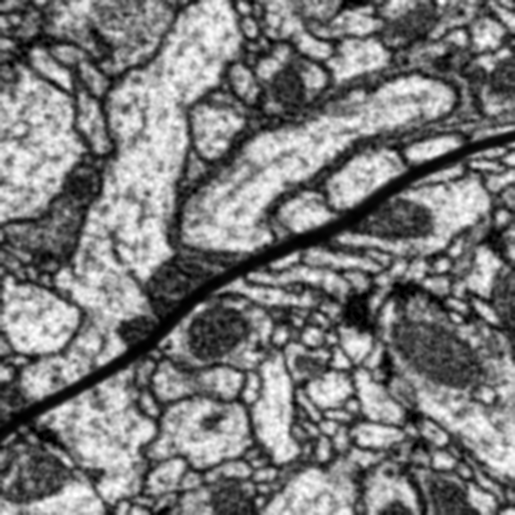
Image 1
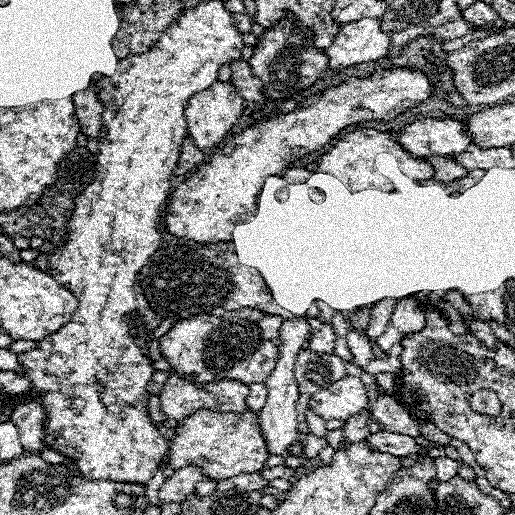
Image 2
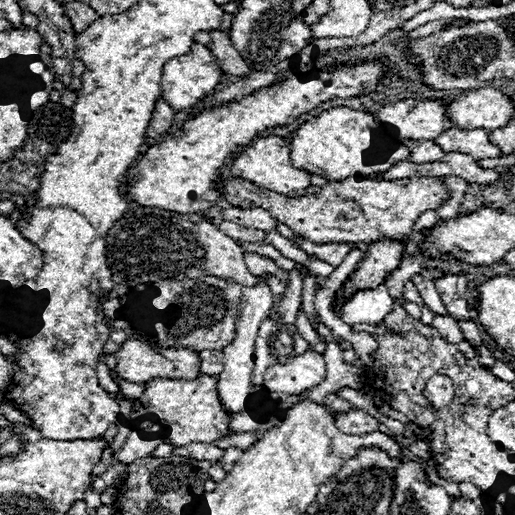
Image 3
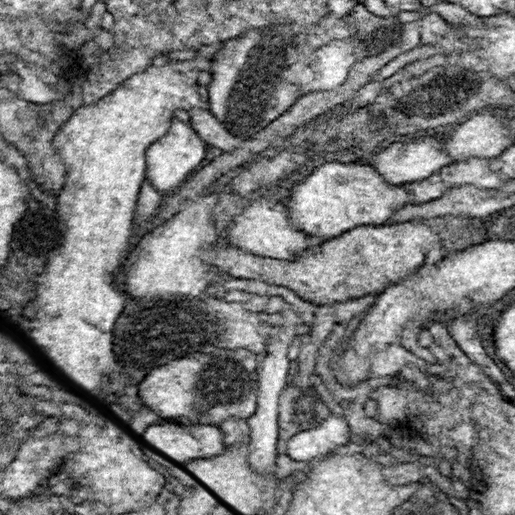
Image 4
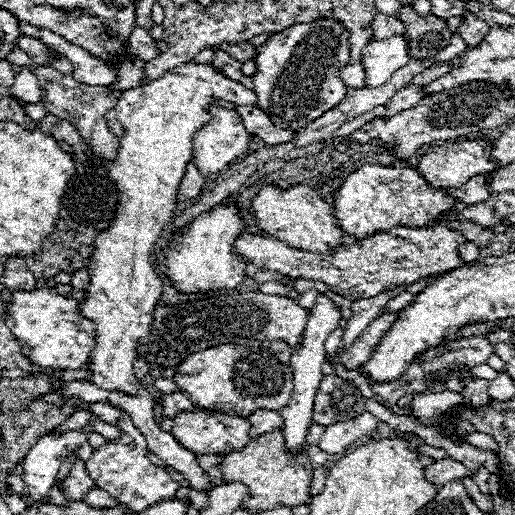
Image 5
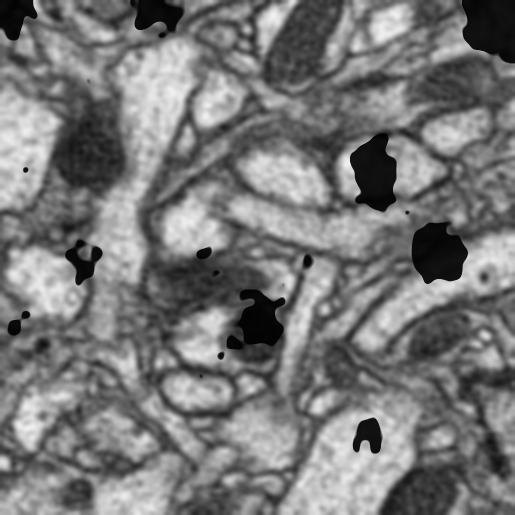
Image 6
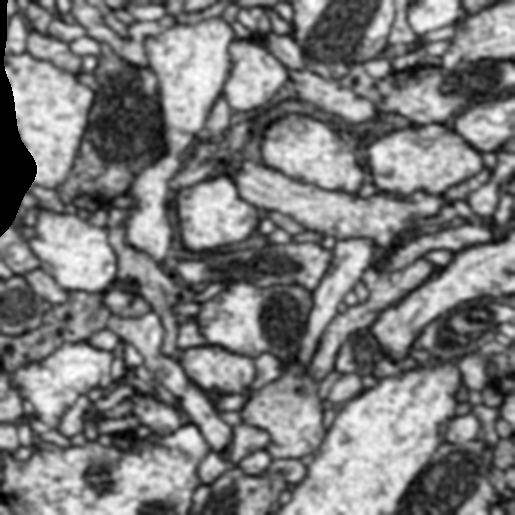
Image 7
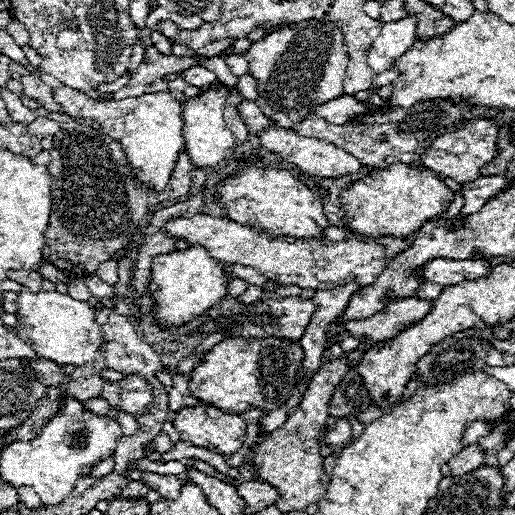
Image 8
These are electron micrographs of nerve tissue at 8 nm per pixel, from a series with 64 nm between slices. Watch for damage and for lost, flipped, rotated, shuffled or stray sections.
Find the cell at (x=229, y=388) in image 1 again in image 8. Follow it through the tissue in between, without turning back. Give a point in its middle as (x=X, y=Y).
(x=205, y=426)

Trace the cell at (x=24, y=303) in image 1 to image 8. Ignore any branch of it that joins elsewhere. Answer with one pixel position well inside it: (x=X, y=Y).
(x=57, y=327)

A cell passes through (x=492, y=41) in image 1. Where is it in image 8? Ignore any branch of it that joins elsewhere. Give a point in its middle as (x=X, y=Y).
(x=458, y=6)

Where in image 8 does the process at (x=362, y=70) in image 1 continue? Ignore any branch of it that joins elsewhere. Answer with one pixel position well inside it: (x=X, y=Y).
(x=397, y=38)

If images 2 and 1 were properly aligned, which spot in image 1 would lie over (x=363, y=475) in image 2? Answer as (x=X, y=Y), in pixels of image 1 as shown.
(x=356, y=464)

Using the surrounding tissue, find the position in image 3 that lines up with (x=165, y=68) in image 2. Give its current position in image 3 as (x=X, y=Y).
(x=143, y=32)

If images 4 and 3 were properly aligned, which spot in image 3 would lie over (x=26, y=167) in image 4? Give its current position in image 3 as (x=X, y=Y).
(x=50, y=57)

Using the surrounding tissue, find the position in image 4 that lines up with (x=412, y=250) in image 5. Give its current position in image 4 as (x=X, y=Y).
(x=375, y=249)

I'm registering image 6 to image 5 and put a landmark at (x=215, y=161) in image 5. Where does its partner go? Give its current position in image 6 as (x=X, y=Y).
(x=211, y=124)

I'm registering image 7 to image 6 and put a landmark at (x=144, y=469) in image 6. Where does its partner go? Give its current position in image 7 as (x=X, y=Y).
(x=162, y=448)

